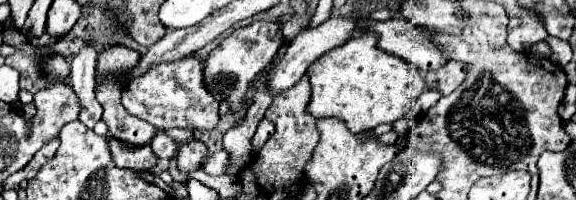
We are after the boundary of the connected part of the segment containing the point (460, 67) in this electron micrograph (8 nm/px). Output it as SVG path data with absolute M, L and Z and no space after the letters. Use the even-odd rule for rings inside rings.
M450 60L440 70L426 74L428 88L438 88L444 96L454 92L454 88L458 88L462 80L466 80L466 64L458 64L456 60Z

